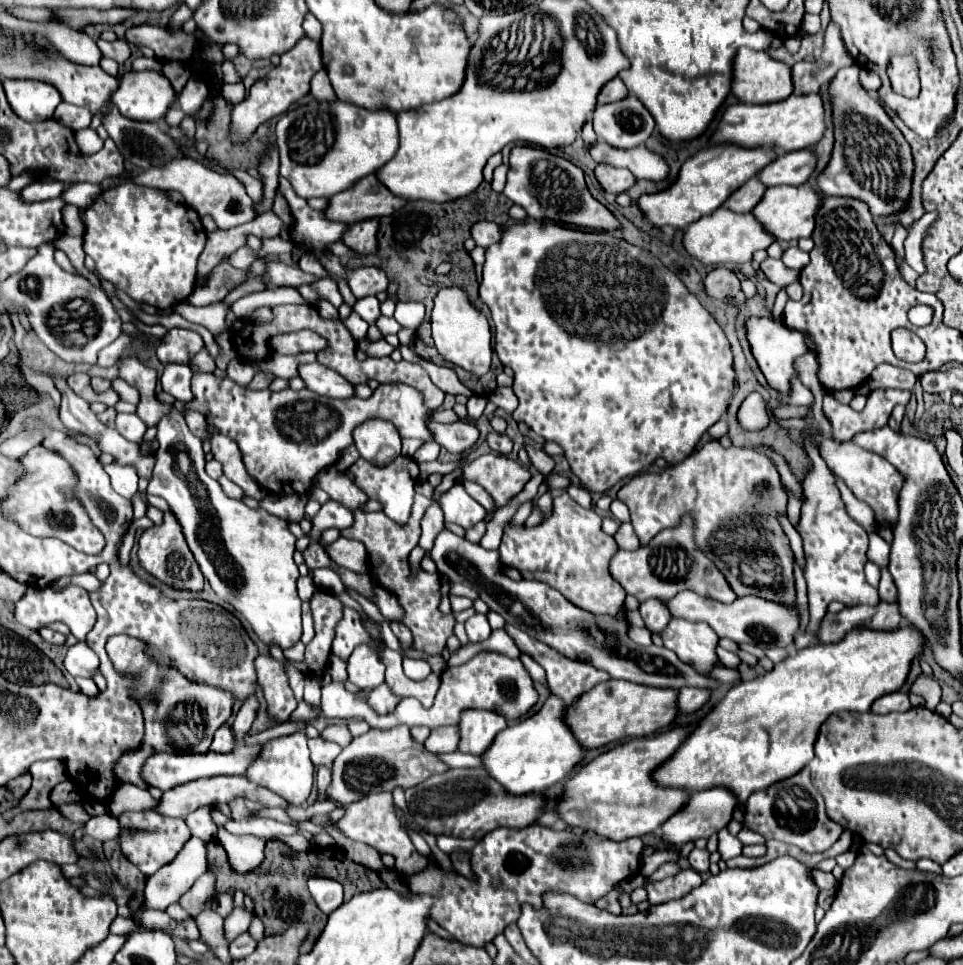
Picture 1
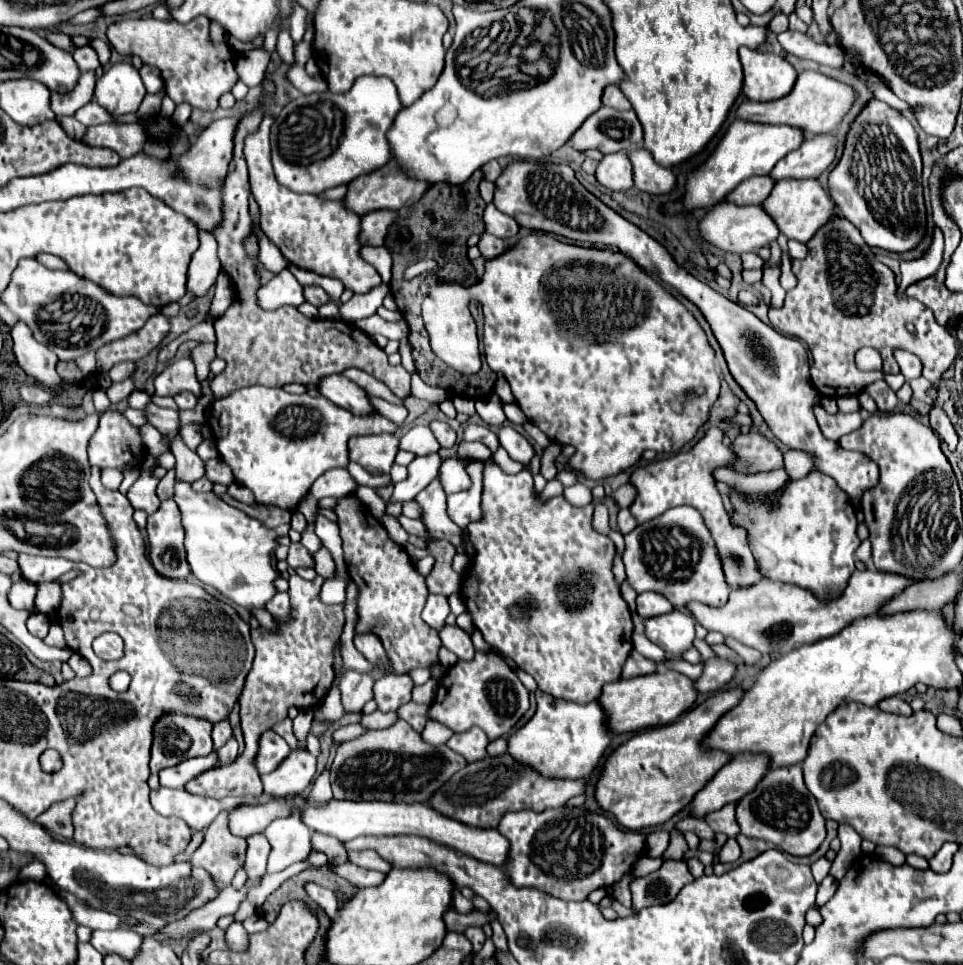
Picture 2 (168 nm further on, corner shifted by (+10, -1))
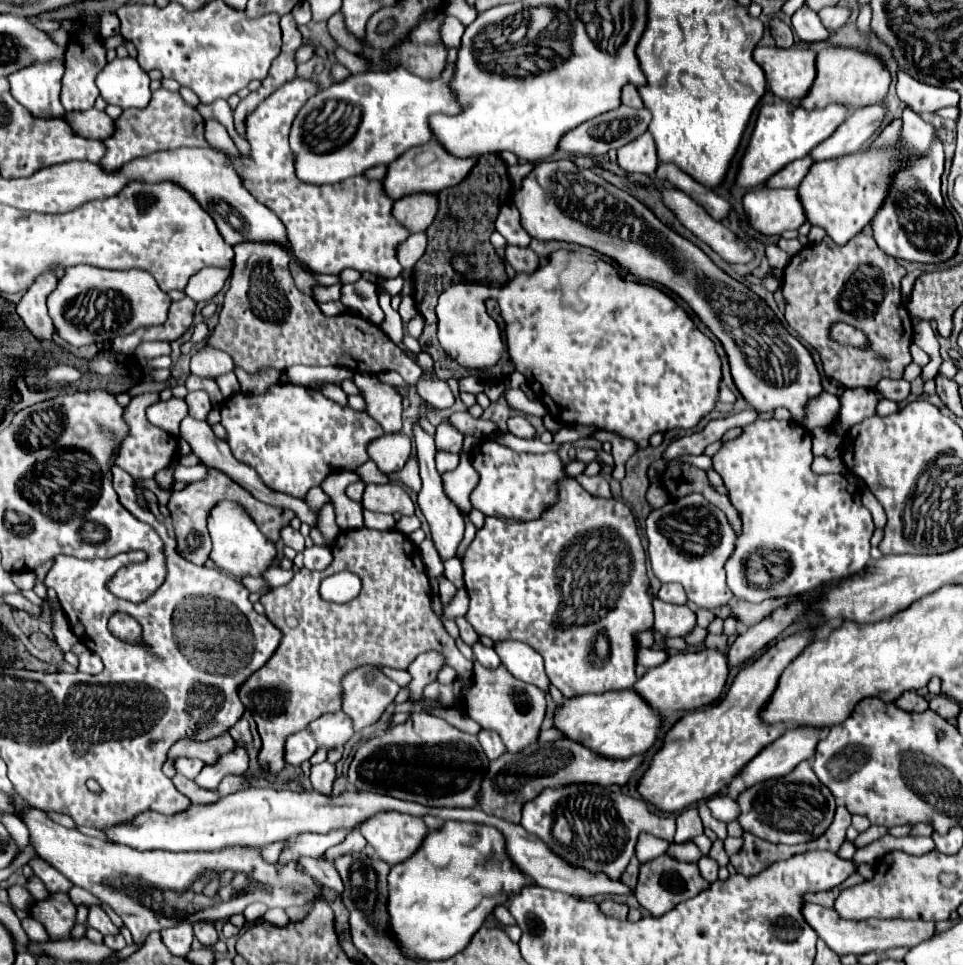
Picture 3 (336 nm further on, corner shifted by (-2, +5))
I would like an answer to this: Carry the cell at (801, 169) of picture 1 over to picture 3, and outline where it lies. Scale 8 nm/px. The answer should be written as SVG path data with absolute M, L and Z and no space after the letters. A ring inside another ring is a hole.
M882 103L866 105L862 109L854 109L852 115L846 119L846 125L830 137L830 141L824 141L810 157L816 161L830 159L830 157L844 157L846 153L854 153L862 149L862 145L876 133L882 119L886 115L886 107Z

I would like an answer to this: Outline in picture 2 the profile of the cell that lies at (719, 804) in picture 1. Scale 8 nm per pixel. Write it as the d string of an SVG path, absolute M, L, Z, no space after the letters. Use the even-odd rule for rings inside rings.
M738 755L738 759L730 759L692 799L690 803L690 817L696 819L704 819L708 813L722 809L726 803L730 801L738 801L742 795L746 795L756 783L758 779L762 779L762 775L770 769L766 755Z

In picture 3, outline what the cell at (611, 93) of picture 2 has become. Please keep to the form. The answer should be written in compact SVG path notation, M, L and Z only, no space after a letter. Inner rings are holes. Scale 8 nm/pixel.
M626 85L622 89L622 103L628 105L628 107L634 107L634 109L642 109L644 107L644 103L642 103L642 99L638 95L638 89L634 85Z

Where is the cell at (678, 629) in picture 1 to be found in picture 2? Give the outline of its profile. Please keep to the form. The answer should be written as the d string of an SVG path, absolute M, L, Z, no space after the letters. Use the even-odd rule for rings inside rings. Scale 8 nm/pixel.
M680 609L646 619L646 637L662 647L670 659L680 659L694 643L694 619Z

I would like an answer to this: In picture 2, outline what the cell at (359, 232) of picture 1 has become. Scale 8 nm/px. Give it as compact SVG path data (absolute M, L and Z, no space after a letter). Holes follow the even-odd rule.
M370 211L362 217L360 223L360 235L358 241L362 245L382 245L382 239L386 237L386 227L394 221L394 211Z

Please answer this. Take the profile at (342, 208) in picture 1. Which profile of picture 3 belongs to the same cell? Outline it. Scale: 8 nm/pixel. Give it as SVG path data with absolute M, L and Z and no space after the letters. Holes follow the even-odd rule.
M432 139L430 143L408 149L406 153L402 153L396 161L392 161L388 165L388 173L386 173L386 179L384 179L384 189L394 199L404 197L406 193L418 193L418 191L440 193L442 189L458 185L474 169L476 161L478 161L478 157L462 159L462 157L450 155L438 141Z

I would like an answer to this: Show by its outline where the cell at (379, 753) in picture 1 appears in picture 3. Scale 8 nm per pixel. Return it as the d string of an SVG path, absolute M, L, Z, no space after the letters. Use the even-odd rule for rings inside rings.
M414 713L402 725L358 747L348 769L348 781L356 785L356 789L360 791L382 793L402 801L420 803L424 807L480 807L478 789L488 771L488 763L490 761L474 735L456 729L442 717L434 717L428 713Z

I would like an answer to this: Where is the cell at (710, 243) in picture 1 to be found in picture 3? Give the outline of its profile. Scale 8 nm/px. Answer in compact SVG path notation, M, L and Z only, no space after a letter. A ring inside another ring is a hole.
M750 189L744 199L750 225L764 235L780 235L786 229L798 229L806 221L798 189Z

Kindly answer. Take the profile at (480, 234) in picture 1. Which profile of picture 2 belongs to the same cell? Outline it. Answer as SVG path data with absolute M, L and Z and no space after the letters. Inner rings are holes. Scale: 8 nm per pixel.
M484 233L484 235L480 235L478 249L480 249L482 257L486 257L486 259L492 259L492 257L500 255L502 251L506 251L506 247L504 247L504 241L502 241L500 237L494 237L494 235L490 235L490 233Z

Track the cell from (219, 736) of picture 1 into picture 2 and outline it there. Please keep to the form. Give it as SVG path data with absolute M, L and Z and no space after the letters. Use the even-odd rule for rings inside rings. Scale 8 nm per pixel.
M224 719L222 723L214 723L212 729L212 741L214 741L214 751L218 751L228 739L232 737L232 727L228 723L228 719Z

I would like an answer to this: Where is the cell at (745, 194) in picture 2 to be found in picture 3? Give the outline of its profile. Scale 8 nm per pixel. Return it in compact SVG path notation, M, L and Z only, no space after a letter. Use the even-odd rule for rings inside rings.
M810 155L802 157L798 161L792 161L790 165L786 165L786 169L780 169L774 177L770 177L770 181L766 181L766 185L772 189L798 187L802 183L802 179L806 177L808 169L812 167L812 163L814 163L814 159Z

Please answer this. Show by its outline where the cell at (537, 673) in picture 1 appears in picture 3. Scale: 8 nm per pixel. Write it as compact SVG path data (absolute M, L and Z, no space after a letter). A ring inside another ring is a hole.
M630 687L566 701L564 707L558 707L554 713L554 727L564 731L568 739L580 741L602 757L626 759L638 753L646 753L656 743L658 729L662 727L662 715L650 707L636 689Z

